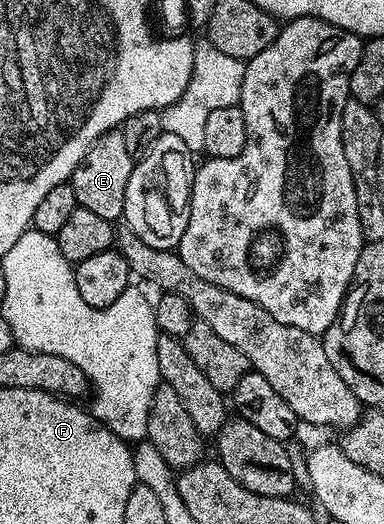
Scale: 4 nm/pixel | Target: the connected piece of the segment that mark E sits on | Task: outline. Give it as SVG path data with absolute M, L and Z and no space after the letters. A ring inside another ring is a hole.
M111 130L99 136L79 166L72 171L70 183L77 205L107 220L119 221L130 204L130 174L133 163L134 157L126 150L123 131Z

